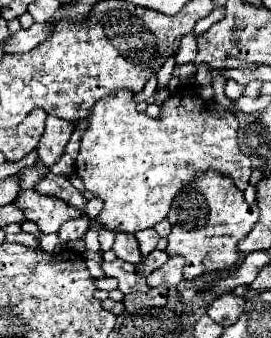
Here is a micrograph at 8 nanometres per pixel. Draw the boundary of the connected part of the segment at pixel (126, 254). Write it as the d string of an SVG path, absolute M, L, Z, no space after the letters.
M119 232L119 234L115 236L115 246L113 246L113 250L115 250L117 258L121 258L121 260L125 260L125 262L131 262L131 264L135 264L135 266L139 266L139 264L143 262L143 254L141 254L139 244L137 244L137 240L135 240L133 234L123 234L123 232Z

